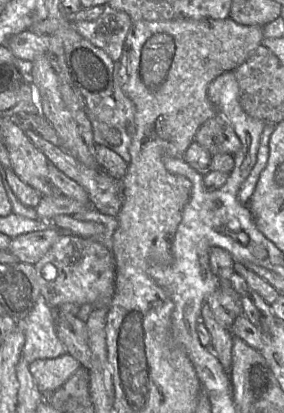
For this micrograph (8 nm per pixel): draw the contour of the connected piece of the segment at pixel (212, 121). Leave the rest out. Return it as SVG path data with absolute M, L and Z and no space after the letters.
M216 115L208 119L197 131L195 141L212 156L216 154L234 155L241 148L241 141L231 124Z

